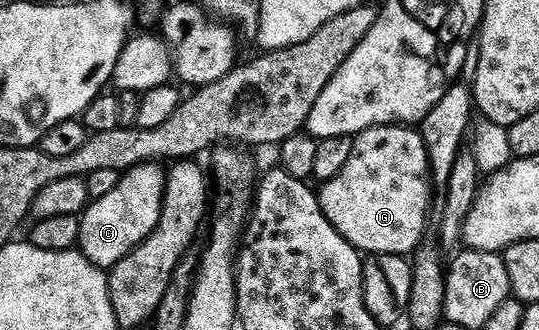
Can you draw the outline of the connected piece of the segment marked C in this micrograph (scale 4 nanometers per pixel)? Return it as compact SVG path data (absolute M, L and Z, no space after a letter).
M158 162L142 163L122 172L117 189L94 200L84 210L79 224L78 250L93 266L110 269L118 265L130 251L140 247L159 224L163 194L167 188L167 171Z

